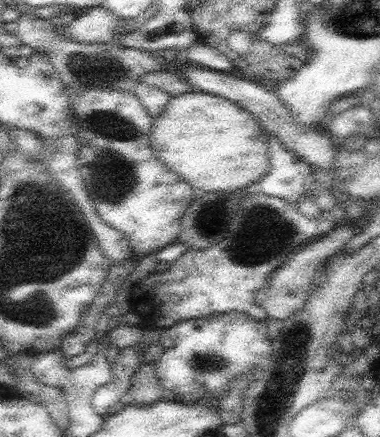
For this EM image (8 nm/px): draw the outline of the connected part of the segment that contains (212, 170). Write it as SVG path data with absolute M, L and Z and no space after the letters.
M192 90L172 97L166 108L154 118L153 135L149 137L149 141L165 165L195 187L194 194L197 196L204 192L233 193L248 189L250 185L263 180L269 171L270 155L264 125L236 101L201 90Z

